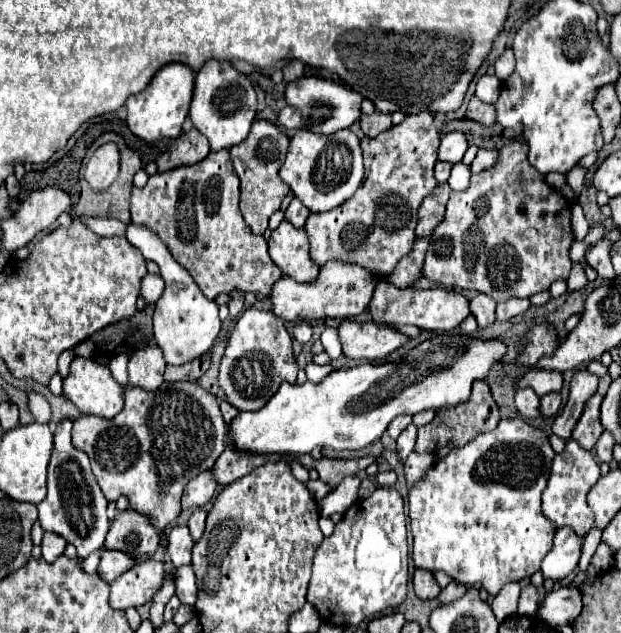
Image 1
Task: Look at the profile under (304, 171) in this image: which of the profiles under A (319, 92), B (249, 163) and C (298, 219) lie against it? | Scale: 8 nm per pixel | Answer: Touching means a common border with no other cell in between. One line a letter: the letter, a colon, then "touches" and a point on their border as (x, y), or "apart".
A: touches (324, 133)
B: touches (281, 166)
C: touches (302, 204)

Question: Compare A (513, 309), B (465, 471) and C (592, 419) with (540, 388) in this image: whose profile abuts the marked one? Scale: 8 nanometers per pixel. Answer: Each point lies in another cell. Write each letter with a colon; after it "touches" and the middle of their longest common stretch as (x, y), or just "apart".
A: apart
B: apart
C: apart

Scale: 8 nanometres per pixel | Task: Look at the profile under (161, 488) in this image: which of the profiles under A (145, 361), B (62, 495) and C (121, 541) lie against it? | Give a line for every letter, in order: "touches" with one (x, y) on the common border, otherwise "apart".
A: touches (145, 389)
B: touches (89, 462)
C: touches (150, 519)

